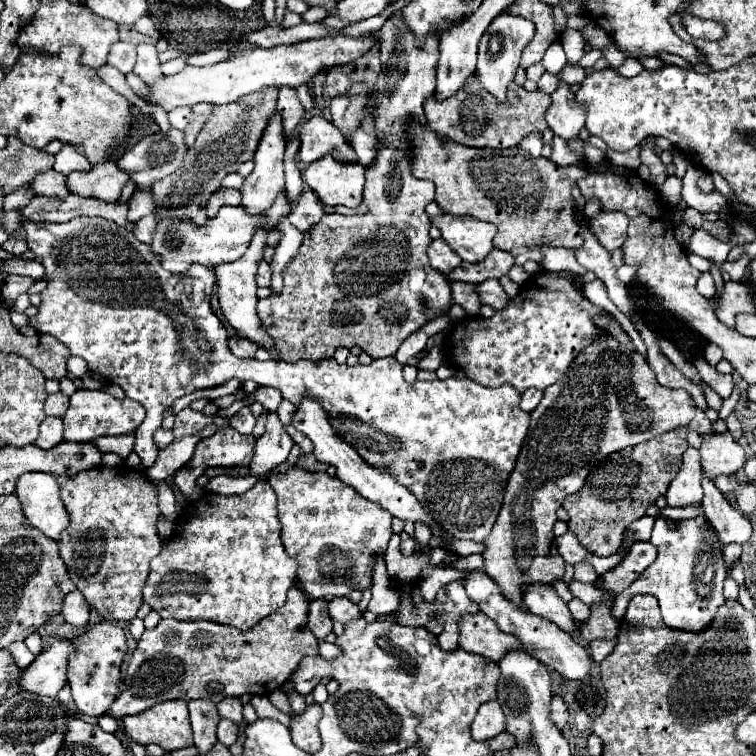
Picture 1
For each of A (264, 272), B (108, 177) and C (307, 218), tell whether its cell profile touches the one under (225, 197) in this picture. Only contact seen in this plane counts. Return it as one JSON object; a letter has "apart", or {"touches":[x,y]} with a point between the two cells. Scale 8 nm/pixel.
{"A":"apart","B":"apart","C":"apart"}

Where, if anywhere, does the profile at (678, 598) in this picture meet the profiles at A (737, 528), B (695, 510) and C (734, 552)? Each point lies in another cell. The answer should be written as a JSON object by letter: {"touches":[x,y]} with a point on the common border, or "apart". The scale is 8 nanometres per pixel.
{"A":{"touches":[713,529]},"B":{"touches":[690,518]},"C":{"touches":[723,560]}}

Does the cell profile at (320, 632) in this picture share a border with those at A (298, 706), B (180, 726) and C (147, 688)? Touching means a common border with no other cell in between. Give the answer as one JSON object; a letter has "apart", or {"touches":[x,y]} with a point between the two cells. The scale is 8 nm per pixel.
{"A":"apart","B":"apart","C":{"touches":[307,622]}}

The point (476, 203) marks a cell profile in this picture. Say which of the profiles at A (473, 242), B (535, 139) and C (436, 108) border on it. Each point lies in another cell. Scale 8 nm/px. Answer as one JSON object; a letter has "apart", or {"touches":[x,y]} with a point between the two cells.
{"A":{"touches":[478,220]},"B":{"touches":[528,152]},"C":{"touches":[466,145]}}

